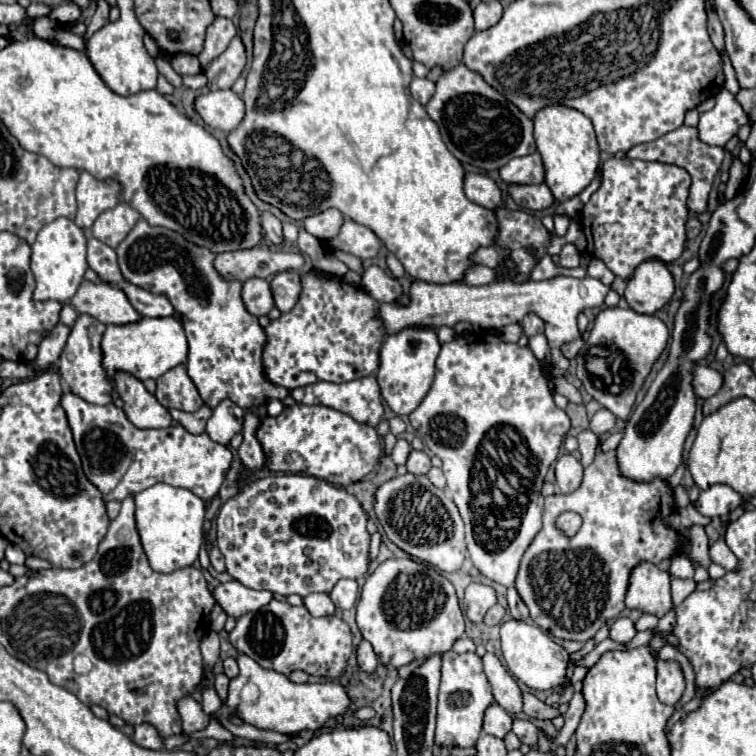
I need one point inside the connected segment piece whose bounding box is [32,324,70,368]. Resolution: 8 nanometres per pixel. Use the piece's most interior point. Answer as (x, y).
(49, 350)

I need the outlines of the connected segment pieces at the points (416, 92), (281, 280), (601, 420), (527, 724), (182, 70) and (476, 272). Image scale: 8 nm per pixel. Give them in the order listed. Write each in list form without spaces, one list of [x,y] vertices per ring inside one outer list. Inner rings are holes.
[[[414,78],[410,84],[410,94],[412,98],[416,98],[422,106],[428,104],[428,100],[434,94],[434,82],[430,82],[428,78]]]
[[[296,270],[280,272],[274,276],[270,286],[272,286],[272,294],[274,294],[274,302],[276,302],[278,310],[288,312],[296,306],[296,302],[300,298],[300,290],[302,290],[300,272],[296,272]]]
[[[602,408],[602,410],[598,410],[598,412],[592,416],[592,420],[590,420],[590,430],[592,430],[596,436],[602,436],[602,434],[610,432],[610,430],[614,428],[614,424],[616,424],[616,416],[614,416],[610,410]]]
[[[516,718],[514,724],[512,724],[512,732],[520,738],[522,744],[532,746],[532,744],[536,744],[536,740],[538,740],[538,732],[540,732],[540,730],[538,730],[530,720]]]
[[[174,54],[172,68],[178,74],[198,74],[202,70],[200,68],[200,62],[192,54]]]
[[[472,266],[464,272],[464,278],[462,278],[462,282],[470,284],[470,286],[490,284],[492,280],[496,280],[496,270],[488,268],[488,266]]]

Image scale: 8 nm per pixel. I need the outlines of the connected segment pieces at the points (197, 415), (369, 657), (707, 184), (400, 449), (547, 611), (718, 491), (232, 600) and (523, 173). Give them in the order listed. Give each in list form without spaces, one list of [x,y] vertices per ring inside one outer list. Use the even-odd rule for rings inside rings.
[[[204,404],[204,406],[202,406],[200,410],[196,410],[196,412],[182,412],[182,410],[176,410],[176,408],[170,408],[168,412],[170,412],[170,416],[174,418],[174,422],[182,424],[188,432],[200,434],[200,432],[206,430],[206,420],[210,418],[212,408]]]
[[[360,640],[358,648],[356,648],[356,660],[358,660],[358,668],[362,672],[374,672],[378,666],[378,658],[366,640]]]
[[[680,126],[652,142],[634,146],[626,152],[628,158],[638,158],[638,160],[654,160],[654,162],[666,162],[666,164],[676,164],[688,170],[688,174],[692,176],[692,186],[690,186],[690,196],[688,196],[688,208],[692,212],[704,212],[706,210],[706,200],[714,182],[716,172],[720,170],[722,158],[724,158],[724,150],[718,146],[708,146],[704,142],[700,142],[696,128],[690,126]]]
[[[400,438],[396,442],[396,446],[392,448],[392,460],[394,460],[394,464],[406,464],[406,458],[408,458],[410,450],[412,450],[410,444],[404,438]]]
[[[596,450],[596,458],[590,466],[584,468],[582,486],[572,494],[554,494],[546,498],[544,504],[544,526],[532,540],[530,548],[522,556],[522,564],[516,576],[516,590],[524,604],[530,610],[530,618],[556,638],[564,640],[590,640],[604,622],[618,618],[624,610],[624,596],[628,590],[630,570],[640,560],[650,560],[658,564],[660,560],[678,552],[680,536],[676,530],[664,526],[662,522],[662,502],[666,502],[666,516],[674,508],[672,488],[664,480],[654,480],[650,484],[632,482],[622,478],[618,472],[616,452]],[[566,512],[578,512],[582,516],[580,530],[568,538],[562,530],[556,528],[556,518]]]
[[[714,484],[704,490],[696,502],[696,510],[708,518],[726,516],[730,510],[742,504],[742,496],[724,484]]]
[[[236,580],[218,584],[212,590],[212,596],[222,606],[222,610],[232,618],[240,618],[248,612],[256,612],[258,608],[266,606],[272,600],[272,592],[252,590],[252,588],[242,586]]]
[[[530,154],[522,158],[512,158],[506,166],[500,168],[500,178],[510,184],[542,184],[544,166],[540,154]]]

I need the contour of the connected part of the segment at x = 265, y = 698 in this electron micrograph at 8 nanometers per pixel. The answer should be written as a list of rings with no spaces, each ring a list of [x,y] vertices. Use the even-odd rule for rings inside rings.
[[[246,654],[238,656],[240,674],[230,680],[228,698],[224,702],[228,714],[240,718],[244,724],[252,724],[262,730],[276,730],[280,734],[298,734],[302,730],[318,730],[330,716],[340,716],[348,710],[350,698],[338,682],[322,682],[322,684],[294,684],[284,674],[274,670],[266,670],[258,666]],[[252,684],[258,690],[258,698],[248,702],[244,688]]]

